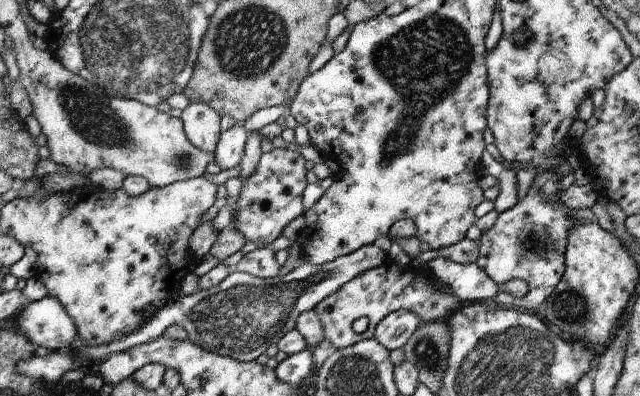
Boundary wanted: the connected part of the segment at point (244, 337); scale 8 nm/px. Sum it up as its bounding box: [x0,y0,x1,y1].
[74,244,388,361]

